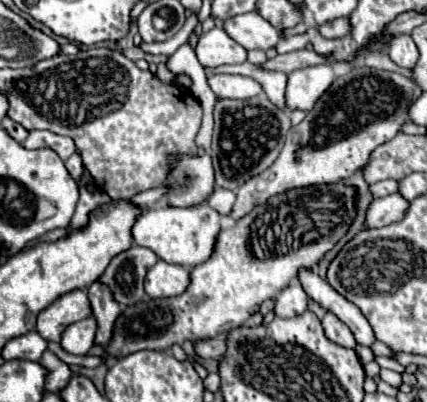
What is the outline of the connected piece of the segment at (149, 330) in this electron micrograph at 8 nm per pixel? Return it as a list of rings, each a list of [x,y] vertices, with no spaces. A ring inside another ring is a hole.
[[[338,182],[334,186],[308,186],[288,190],[270,198],[266,204],[256,206],[234,226],[218,234],[212,256],[190,270],[190,284],[182,294],[172,298],[142,298],[142,302],[134,306],[122,306],[122,312],[114,322],[110,346],[104,346],[106,356],[116,360],[140,350],[168,350],[172,344],[216,338],[218,334],[228,334],[230,330],[242,326],[254,312],[258,312],[264,300],[274,298],[278,290],[286,288],[290,280],[296,278],[298,266],[306,266],[308,270],[314,268],[318,260],[346,234],[350,222],[356,216],[354,194],[354,188]]]

